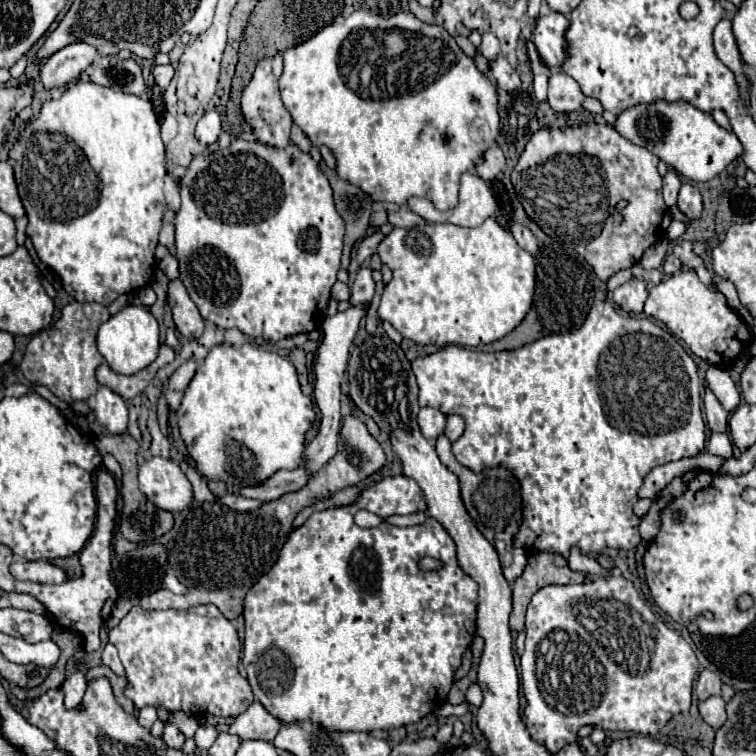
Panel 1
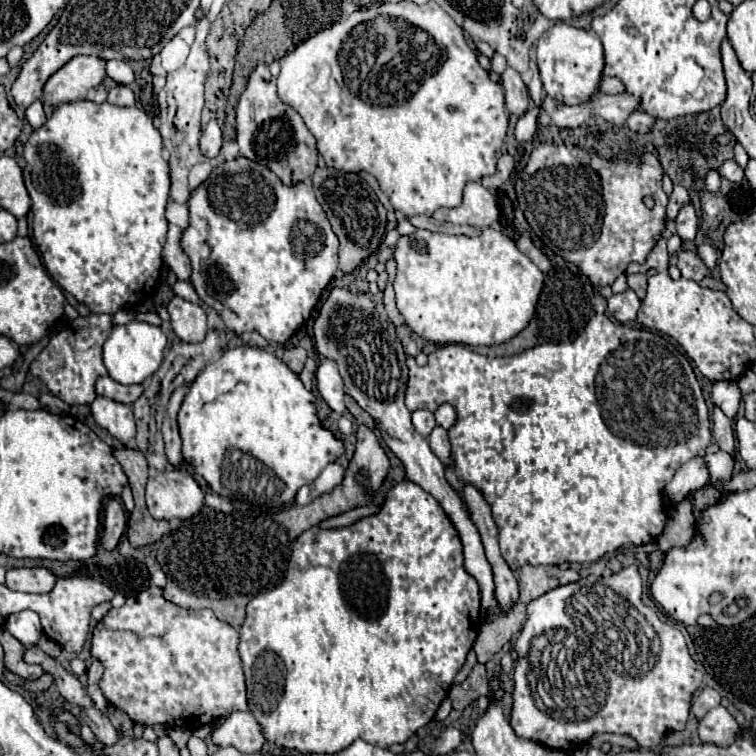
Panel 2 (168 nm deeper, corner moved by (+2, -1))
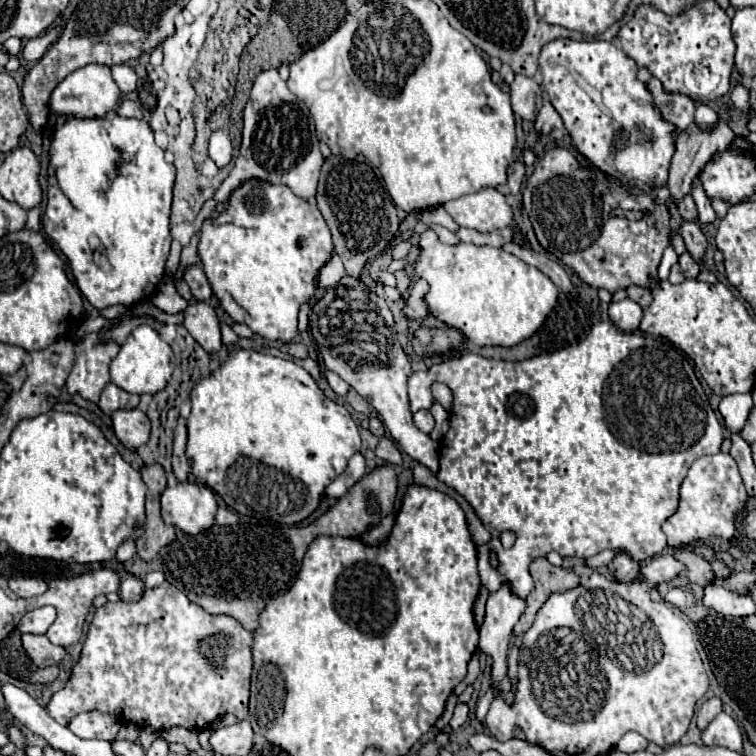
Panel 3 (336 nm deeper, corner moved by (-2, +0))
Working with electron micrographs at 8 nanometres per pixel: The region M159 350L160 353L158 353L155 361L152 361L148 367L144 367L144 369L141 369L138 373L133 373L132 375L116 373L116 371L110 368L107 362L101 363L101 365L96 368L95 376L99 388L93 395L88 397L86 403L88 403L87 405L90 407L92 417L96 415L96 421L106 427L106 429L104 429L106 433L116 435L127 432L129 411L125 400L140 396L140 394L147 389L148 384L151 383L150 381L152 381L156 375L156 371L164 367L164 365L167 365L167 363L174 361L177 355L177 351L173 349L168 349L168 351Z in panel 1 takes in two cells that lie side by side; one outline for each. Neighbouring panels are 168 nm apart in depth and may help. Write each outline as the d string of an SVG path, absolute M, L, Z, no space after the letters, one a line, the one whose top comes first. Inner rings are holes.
M168 349L168 351L159 350L160 353L158 353L155 361L152 361L148 367L144 367L138 373L133 373L132 375L116 373L107 362L101 363L95 371L99 386L112 389L112 391L118 393L125 400L140 396L147 389L148 384L151 383L150 381L156 375L156 371L167 365L167 363L174 361L177 355L177 351L173 349Z
M99 386L86 403L90 407L92 417L96 415L96 421L106 427L106 433L116 435L127 432L129 411L125 399L118 393L108 387Z

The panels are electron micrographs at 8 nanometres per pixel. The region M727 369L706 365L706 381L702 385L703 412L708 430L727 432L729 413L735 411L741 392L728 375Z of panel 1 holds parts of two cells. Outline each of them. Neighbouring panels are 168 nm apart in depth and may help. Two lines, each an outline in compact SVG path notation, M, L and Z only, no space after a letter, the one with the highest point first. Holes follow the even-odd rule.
M706 365L706 381L704 384L707 384L714 392L724 410L732 413L740 404L742 396L739 386L734 383L726 370L717 365Z
M707 384L702 385L703 412L708 430L727 432L729 412L724 410Z

